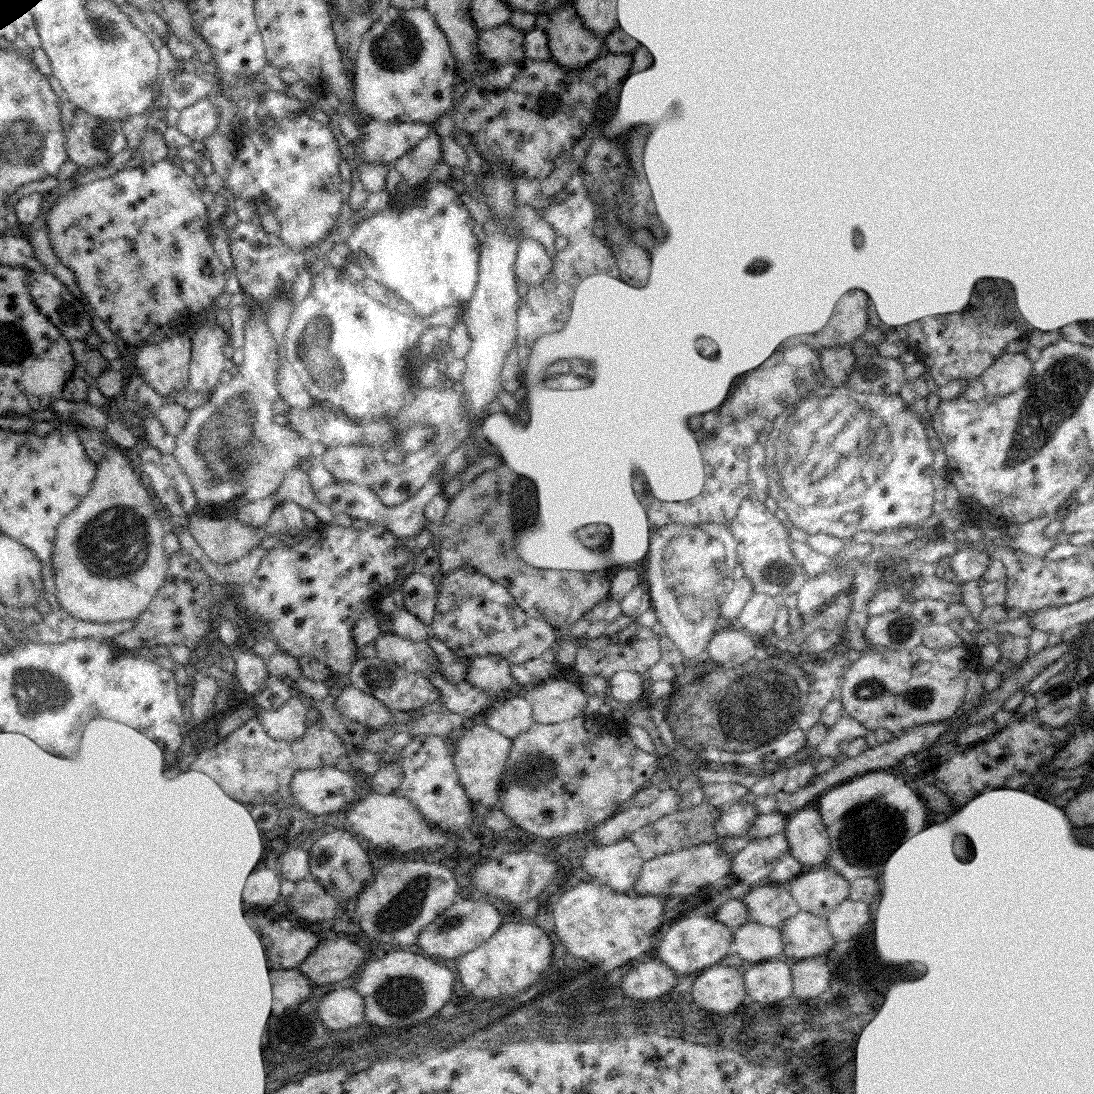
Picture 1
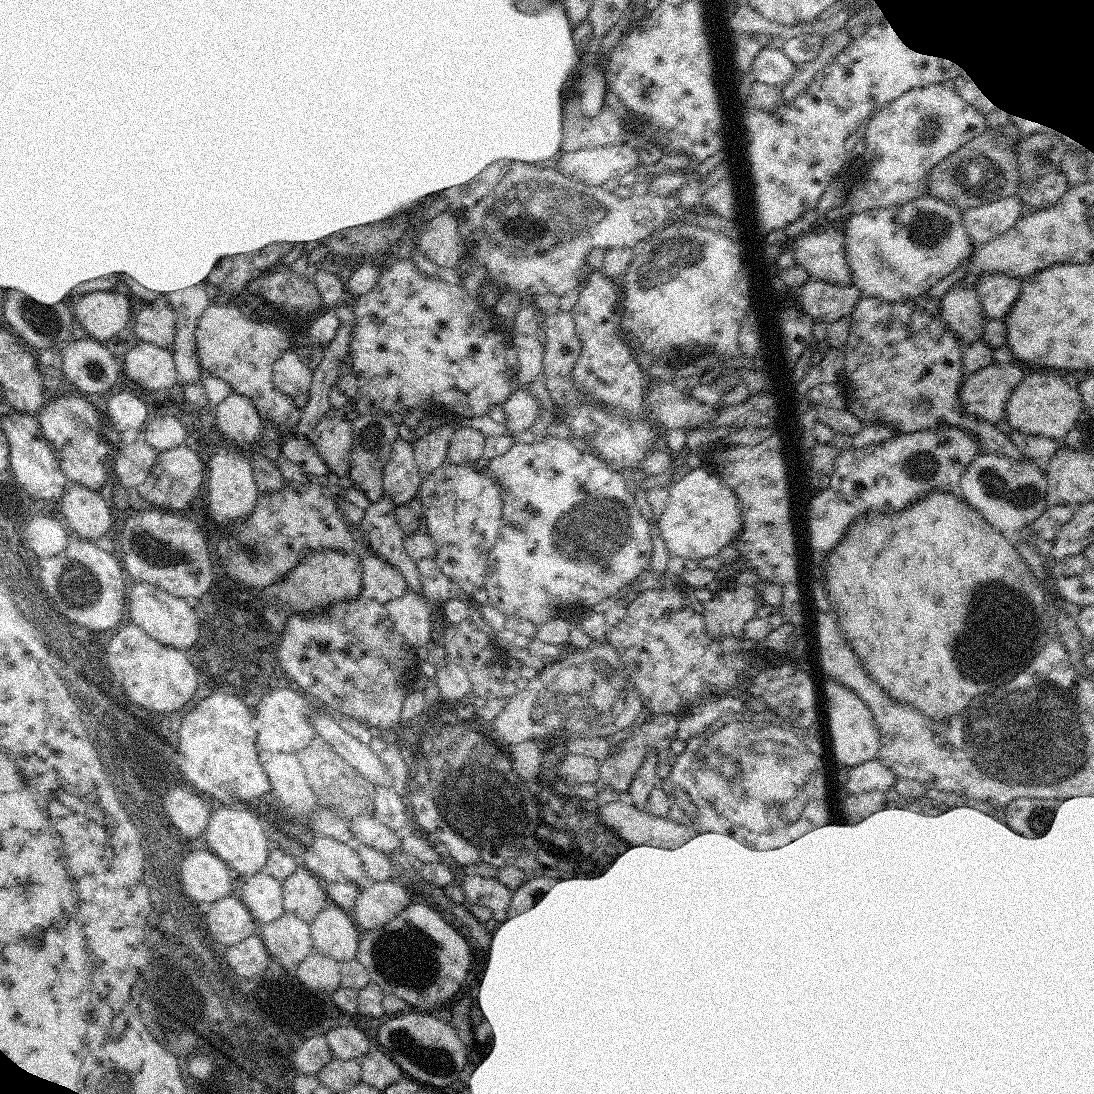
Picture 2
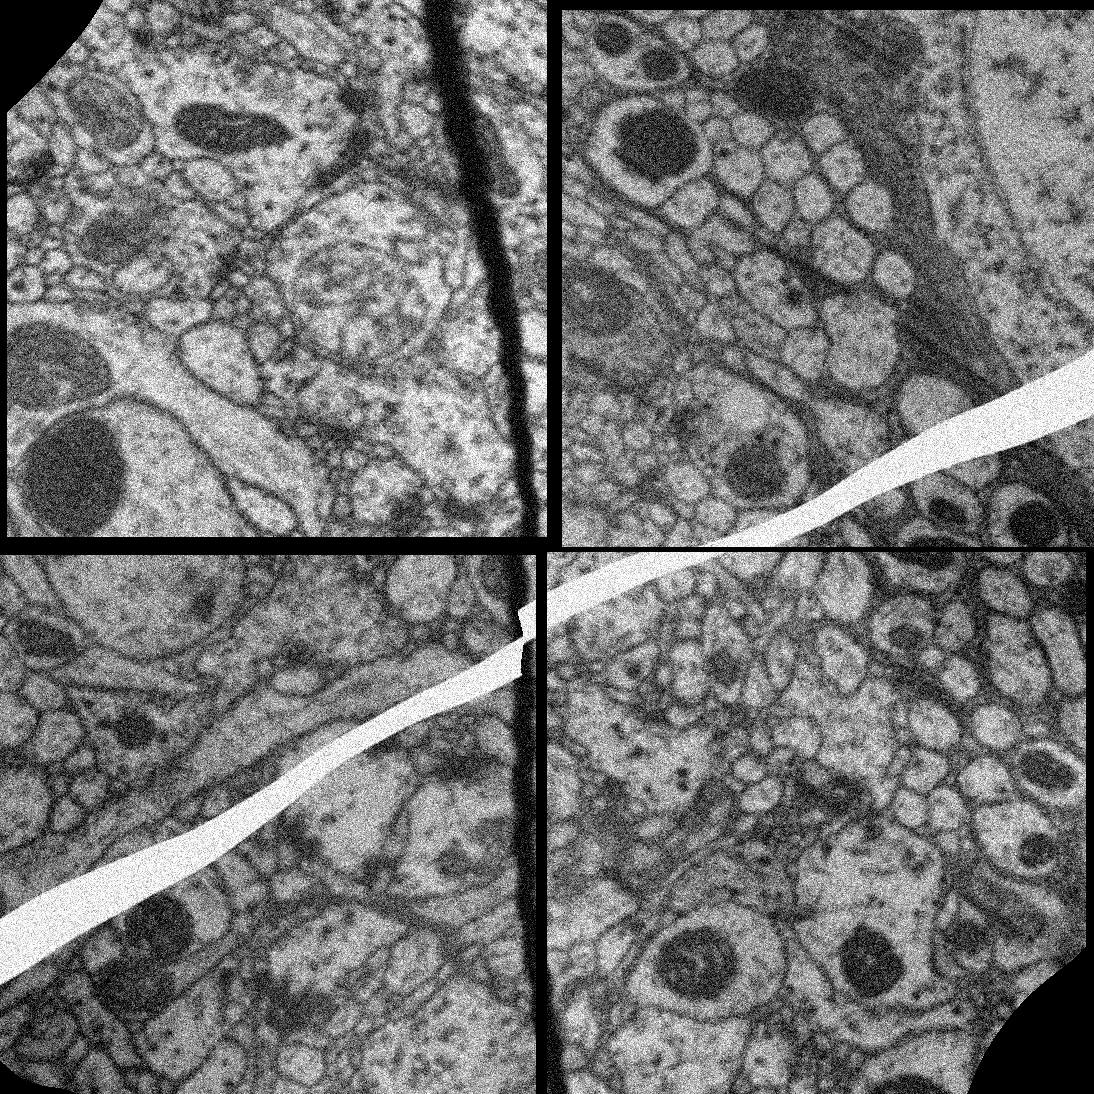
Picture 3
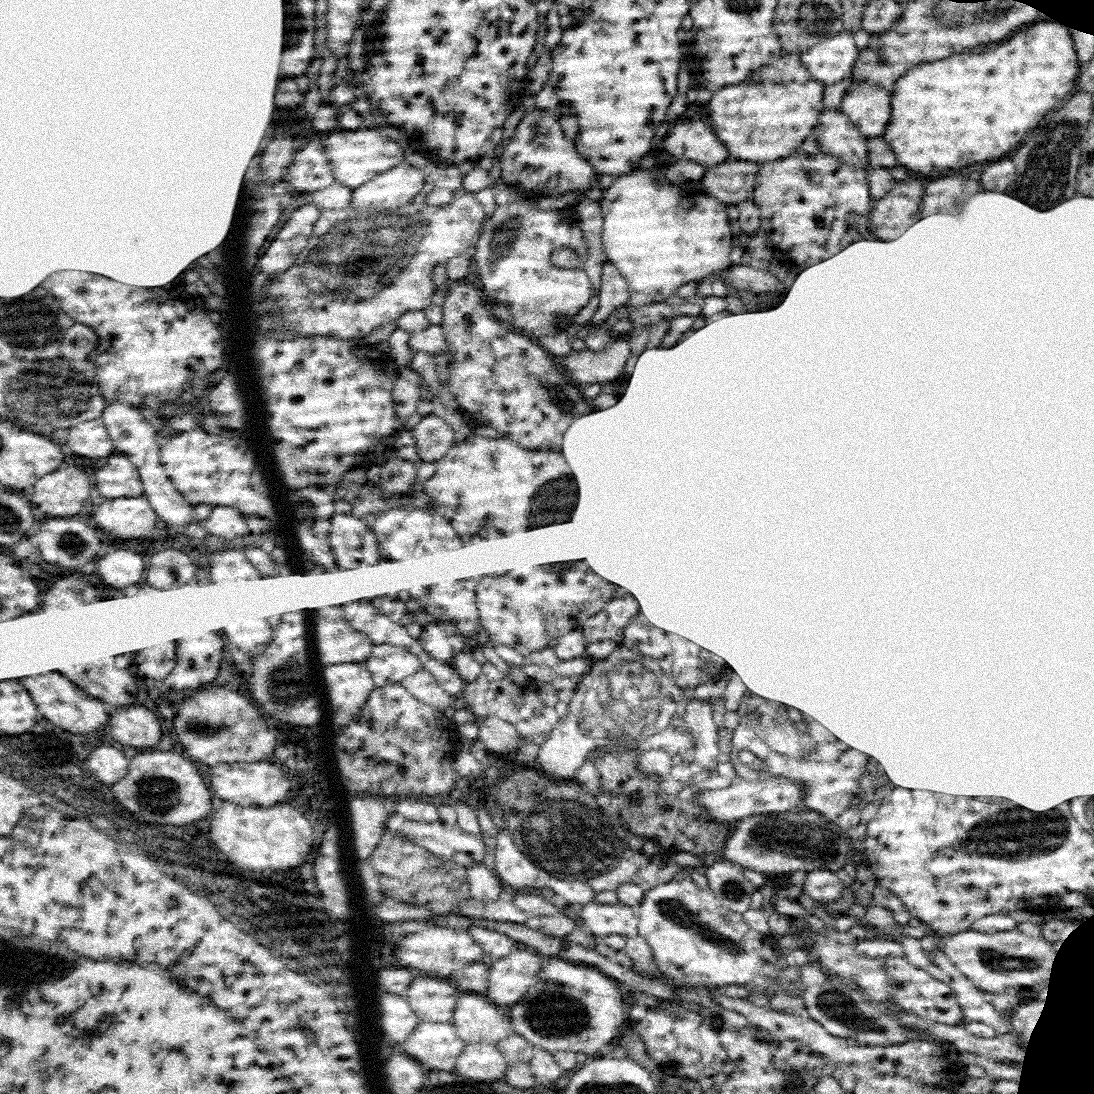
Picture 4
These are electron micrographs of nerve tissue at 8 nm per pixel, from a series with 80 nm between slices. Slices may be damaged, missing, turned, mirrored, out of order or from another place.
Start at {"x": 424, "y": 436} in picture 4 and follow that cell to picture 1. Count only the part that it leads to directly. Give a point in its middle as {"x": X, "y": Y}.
{"x": 405, "y": 519}

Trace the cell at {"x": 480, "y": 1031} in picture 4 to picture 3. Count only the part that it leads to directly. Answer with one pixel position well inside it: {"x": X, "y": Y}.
{"x": 738, "y": 170}

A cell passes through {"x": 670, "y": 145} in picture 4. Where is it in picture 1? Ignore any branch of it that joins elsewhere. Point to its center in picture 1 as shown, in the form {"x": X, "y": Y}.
{"x": 379, "y": 142}

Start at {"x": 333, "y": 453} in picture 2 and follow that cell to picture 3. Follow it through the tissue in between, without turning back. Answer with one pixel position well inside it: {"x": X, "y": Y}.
{"x": 758, "y": 693}

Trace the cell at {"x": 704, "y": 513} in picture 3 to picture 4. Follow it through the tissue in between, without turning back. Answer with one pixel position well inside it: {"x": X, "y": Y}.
{"x": 389, "y": 663}

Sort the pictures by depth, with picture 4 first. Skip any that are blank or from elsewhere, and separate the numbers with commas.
4, 2, 1, 3

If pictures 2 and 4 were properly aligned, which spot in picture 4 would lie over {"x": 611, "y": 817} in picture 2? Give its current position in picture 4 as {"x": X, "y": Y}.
{"x": 695, "y": 798}

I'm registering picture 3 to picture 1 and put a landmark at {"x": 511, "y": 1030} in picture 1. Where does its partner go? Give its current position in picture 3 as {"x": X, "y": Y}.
{"x": 995, "y": 363}

